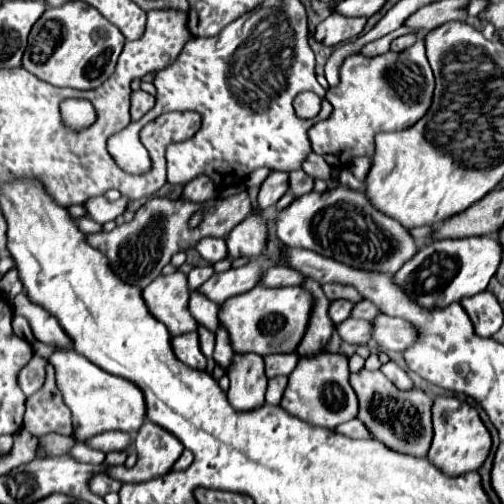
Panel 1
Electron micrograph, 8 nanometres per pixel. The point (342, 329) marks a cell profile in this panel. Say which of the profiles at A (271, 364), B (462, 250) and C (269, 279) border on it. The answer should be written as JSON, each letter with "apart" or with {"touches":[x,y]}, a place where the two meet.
{"A":"apart","B":"apart","C":"apart"}

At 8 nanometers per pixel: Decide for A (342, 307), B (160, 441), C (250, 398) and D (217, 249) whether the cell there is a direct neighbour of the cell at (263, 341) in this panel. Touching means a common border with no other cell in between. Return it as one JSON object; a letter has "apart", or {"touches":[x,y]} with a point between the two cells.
{"A":"apart","B":"apart","C":{"touches":[249,354]},"D":"apart"}

